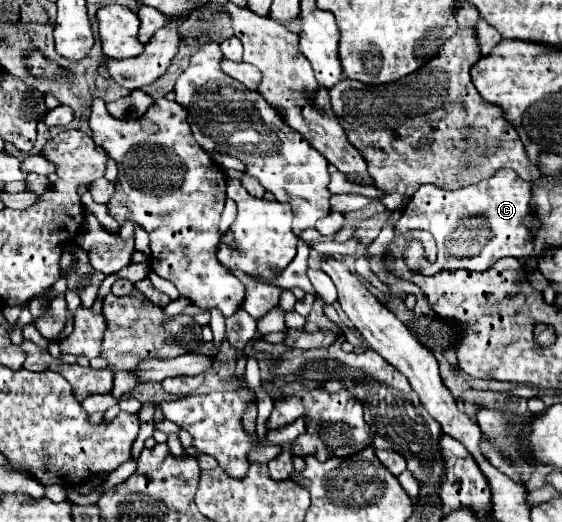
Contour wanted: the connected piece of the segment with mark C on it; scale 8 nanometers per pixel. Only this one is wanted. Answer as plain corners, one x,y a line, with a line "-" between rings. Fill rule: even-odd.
500,169
490,179
462,189
446,191
436,185
424,185
410,197
396,221
396,235
410,229
430,231
438,245
438,261
432,265
432,275
450,265
468,271
486,271
498,259
526,259
536,249
536,225
540,219
532,209
532,183
518,177
512,169

